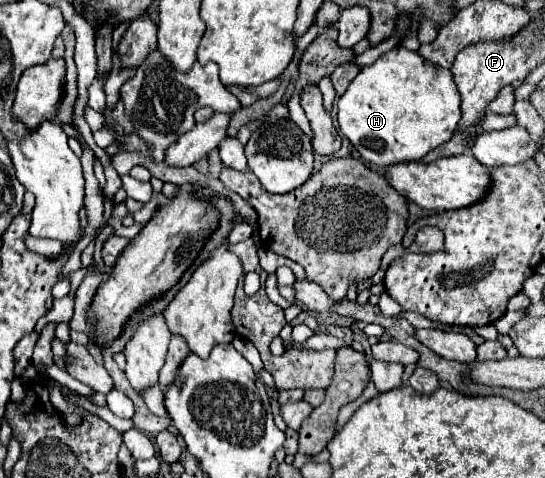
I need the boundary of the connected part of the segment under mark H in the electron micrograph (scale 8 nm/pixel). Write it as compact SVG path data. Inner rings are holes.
M396 46L382 54L374 64L364 66L338 100L340 132L352 142L366 162L380 168L406 160L420 160L430 150L442 146L452 138L460 116L460 94L452 80L452 72L426 62L418 52L406 50L404 46Z

